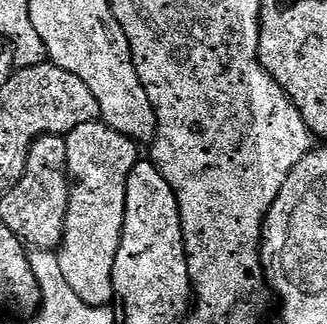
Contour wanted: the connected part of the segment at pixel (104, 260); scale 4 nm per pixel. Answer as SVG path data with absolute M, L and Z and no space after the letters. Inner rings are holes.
M101 120L86 122L73 132L65 135L67 139L67 172L70 178L71 195L65 216L63 243L58 248L61 273L69 288L85 300L85 304L98 307L110 307L115 298L113 288L113 260L117 260L117 248L121 248L121 236L125 224L125 196L129 172L141 160L140 147L132 138L121 136L113 128L109 128Z

